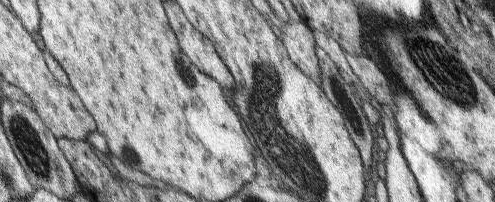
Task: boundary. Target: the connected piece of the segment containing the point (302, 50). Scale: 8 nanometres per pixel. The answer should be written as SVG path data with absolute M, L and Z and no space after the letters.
M290 20L283 24L282 30L281 32L278 30L278 34L290 60L321 87L319 83L320 67L315 55L316 43L312 30L303 21L296 23Z

